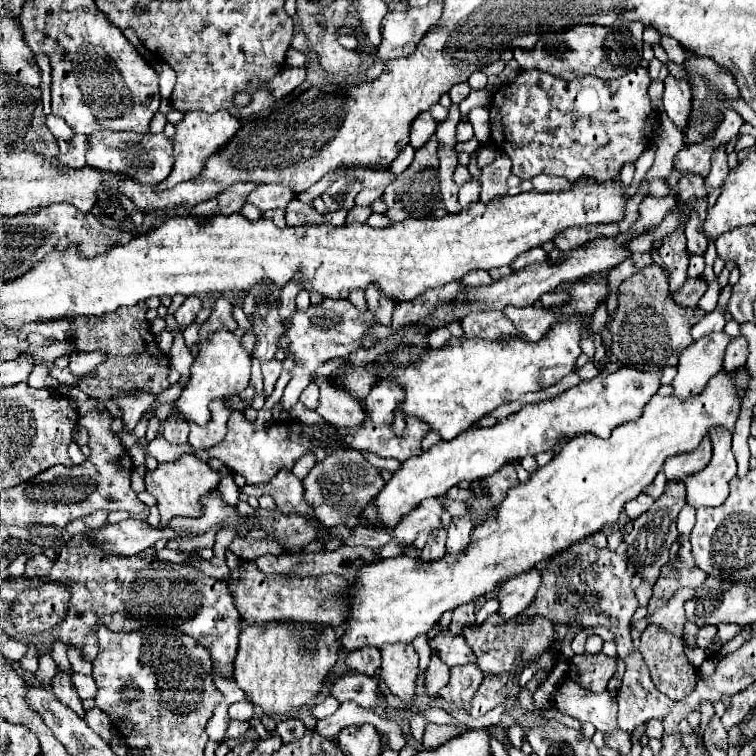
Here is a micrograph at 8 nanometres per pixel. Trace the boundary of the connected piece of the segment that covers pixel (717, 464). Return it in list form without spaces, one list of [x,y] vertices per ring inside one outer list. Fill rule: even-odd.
[[[714,430],[710,440],[714,446],[710,464],[684,480],[686,504],[692,508],[720,506],[726,500],[728,482],[736,476],[736,460],[730,448],[732,434],[726,434],[726,430]]]

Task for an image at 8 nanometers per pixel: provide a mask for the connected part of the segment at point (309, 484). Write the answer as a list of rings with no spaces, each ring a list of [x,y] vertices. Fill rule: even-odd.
[[[334,450],[324,462],[318,462],[310,474],[302,480],[306,488],[306,500],[314,506],[316,518],[332,528],[334,524],[346,526],[366,526],[362,522],[362,510],[378,496],[384,488],[384,480],[378,468],[374,468],[358,450]]]

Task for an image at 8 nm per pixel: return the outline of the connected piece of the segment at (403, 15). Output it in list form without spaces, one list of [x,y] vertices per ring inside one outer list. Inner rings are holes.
[[[430,2],[422,8],[406,8],[402,12],[388,12],[382,20],[382,46],[378,50],[378,60],[388,62],[412,54],[424,34],[438,24],[440,16],[440,2]]]

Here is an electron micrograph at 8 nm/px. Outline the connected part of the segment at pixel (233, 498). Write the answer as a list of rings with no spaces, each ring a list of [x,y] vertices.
[[[224,466],[224,468],[220,470],[220,476],[222,476],[222,480],[220,480],[220,486],[218,486],[218,494],[220,494],[222,502],[224,502],[224,504],[232,504],[232,506],[236,506],[236,504],[238,504],[238,496],[240,496],[240,492],[238,492],[238,486],[234,484],[232,472]]]

